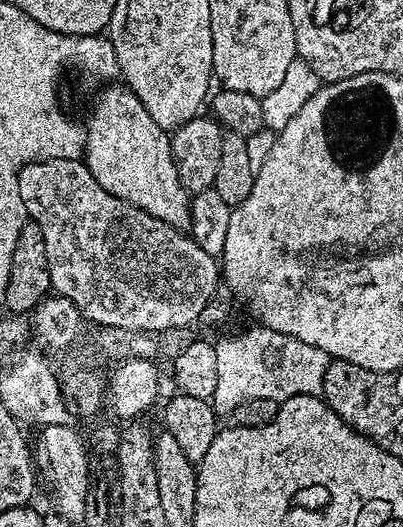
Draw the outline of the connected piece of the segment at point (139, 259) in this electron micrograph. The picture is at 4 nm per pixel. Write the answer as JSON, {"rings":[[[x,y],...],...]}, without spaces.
{"rings":[[[53,158],[43,162],[29,162],[18,173],[16,198],[19,203],[25,205],[27,215],[40,228],[40,232],[44,232],[44,244],[48,248],[51,287],[59,295],[67,297],[79,309],[82,317],[91,323],[130,330],[174,332],[177,326],[186,326],[189,322],[197,323],[200,312],[204,312],[208,300],[220,288],[220,266],[215,258],[208,256],[208,252],[204,252],[204,248],[197,246],[194,239],[183,231],[164,224],[164,220],[156,220],[156,216],[148,216],[148,212],[144,212],[140,208],[112,196],[104,188],[100,188],[100,184],[96,184],[96,176],[92,176],[85,161],[77,158]]]}

